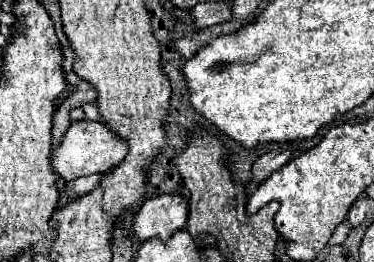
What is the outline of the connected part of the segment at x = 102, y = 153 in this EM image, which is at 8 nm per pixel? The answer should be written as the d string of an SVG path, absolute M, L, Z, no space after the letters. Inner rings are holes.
M81 119L81 121L71 121L69 129L65 131L59 147L53 151L51 161L53 169L63 177L65 181L73 181L77 177L93 175L93 173L105 173L113 165L119 163L127 155L127 143L113 135L103 123Z

